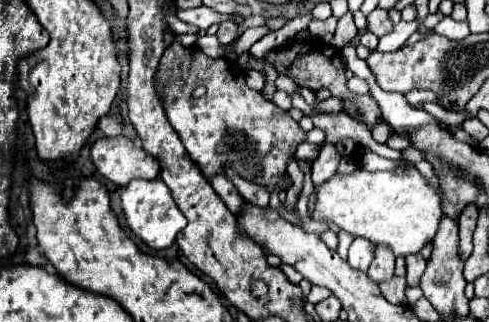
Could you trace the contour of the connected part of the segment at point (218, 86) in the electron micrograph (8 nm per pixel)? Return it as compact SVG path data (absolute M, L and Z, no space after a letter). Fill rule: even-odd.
M170 46L160 60L154 84L172 128L178 132L190 158L200 166L204 176L220 174L222 166L230 162L238 174L272 190L286 172L288 158L304 140L306 132L288 112L266 100L262 92L246 86L246 72L242 72L234 60L212 60L196 46ZM196 86L204 86L206 94L190 98Z

